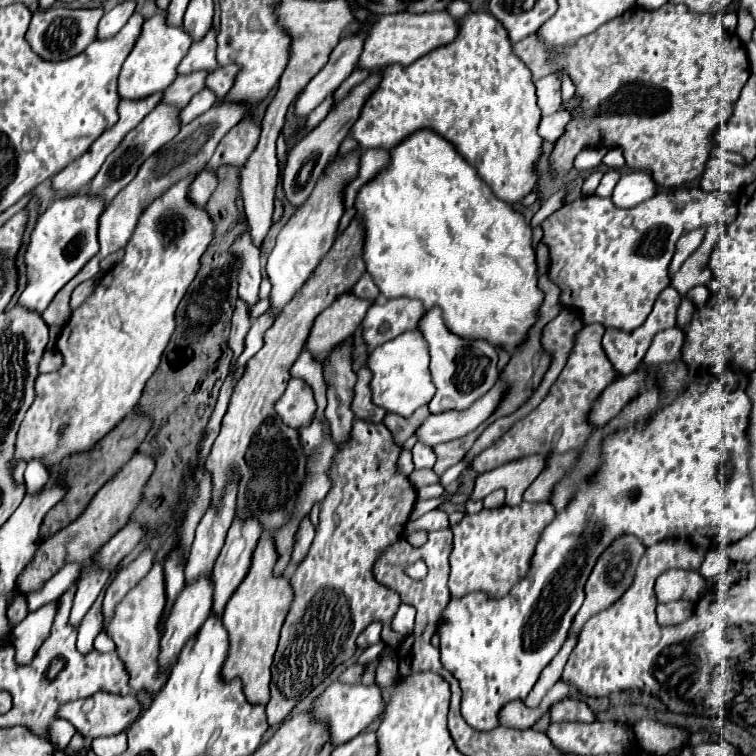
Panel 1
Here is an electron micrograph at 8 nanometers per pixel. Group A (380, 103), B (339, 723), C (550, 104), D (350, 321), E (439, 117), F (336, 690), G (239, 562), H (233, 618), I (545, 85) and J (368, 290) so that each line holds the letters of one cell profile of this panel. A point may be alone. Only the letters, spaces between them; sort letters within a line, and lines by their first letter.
A E
B F
C I
D
G
H
J

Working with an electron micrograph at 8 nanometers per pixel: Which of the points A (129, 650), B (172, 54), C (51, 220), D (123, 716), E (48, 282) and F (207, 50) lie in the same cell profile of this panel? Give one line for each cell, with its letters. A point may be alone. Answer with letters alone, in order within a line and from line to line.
A
B
C E
D
F

